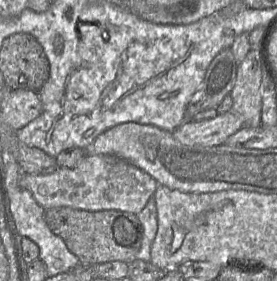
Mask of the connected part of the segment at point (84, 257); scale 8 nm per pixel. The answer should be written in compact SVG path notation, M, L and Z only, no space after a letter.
M71 207L45 209L44 220L53 234L63 239L80 264L111 261L130 263L136 259L143 238L143 227L136 214L118 210L86 211Z

